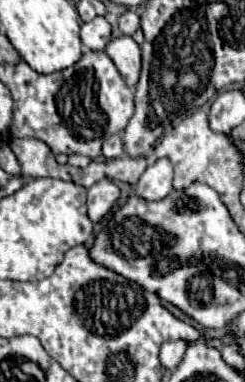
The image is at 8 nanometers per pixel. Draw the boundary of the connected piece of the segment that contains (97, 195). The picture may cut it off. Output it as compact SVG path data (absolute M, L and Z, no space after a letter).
M100 180L88 190L88 218L100 222L120 198L120 188L112 180Z

